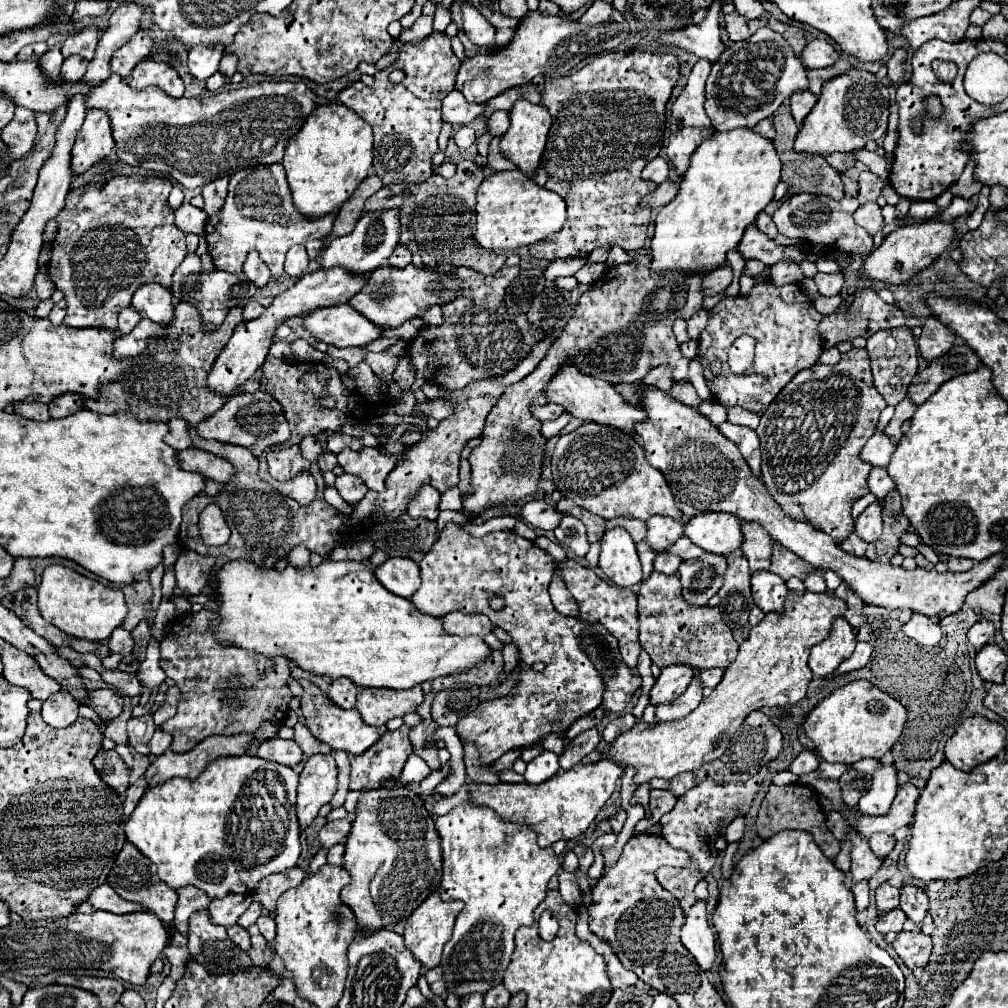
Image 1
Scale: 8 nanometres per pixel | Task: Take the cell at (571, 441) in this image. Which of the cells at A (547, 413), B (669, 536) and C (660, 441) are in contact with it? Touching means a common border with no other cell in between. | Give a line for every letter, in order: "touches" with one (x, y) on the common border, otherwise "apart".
A: apart
B: touches (666, 515)
C: touches (661, 473)

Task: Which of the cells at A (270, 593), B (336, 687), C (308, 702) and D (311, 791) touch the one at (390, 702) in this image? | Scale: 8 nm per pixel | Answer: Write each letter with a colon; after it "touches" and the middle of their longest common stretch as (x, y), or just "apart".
A: touches (391, 688)
B: touches (355, 697)
C: touches (364, 720)
D: apart

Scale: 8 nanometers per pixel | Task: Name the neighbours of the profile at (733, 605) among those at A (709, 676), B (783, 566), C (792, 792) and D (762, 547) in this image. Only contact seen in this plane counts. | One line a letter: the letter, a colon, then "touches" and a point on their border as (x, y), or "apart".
A: apart
B: apart
C: apart
D: touches (746, 560)

